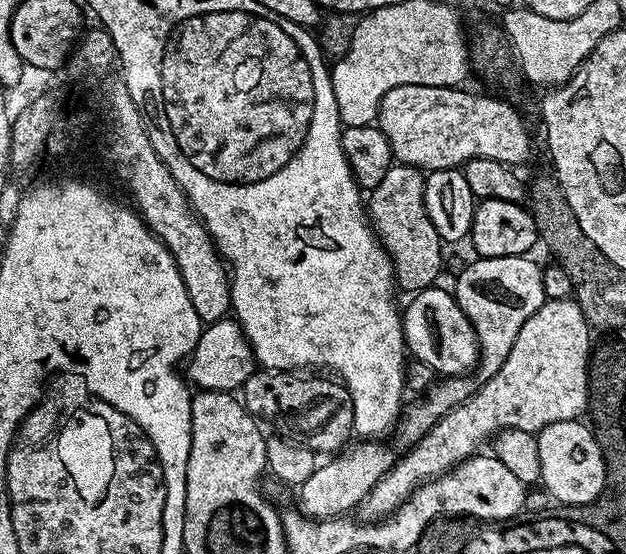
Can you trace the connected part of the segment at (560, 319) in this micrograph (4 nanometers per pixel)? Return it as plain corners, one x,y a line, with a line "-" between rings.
545,299
543,306
533,316
526,318
522,330
518,330
518,338
514,338
514,346
510,346
510,354
506,354
506,362
502,362
498,374
487,377
483,381
484,384
481,383
466,402
450,409
418,443
405,451
408,452
405,456
401,455
397,459
392,469
372,487
370,494
362,498
358,509
359,519
375,522
391,516
411,498
420,485
451,472
469,456
477,455
479,448
476,447
479,444
486,443
488,439
489,443
493,437
508,428
539,434
554,422
580,420
588,412
588,361
594,347
591,335
593,336
593,333
590,331
588,319
576,305
575,299

